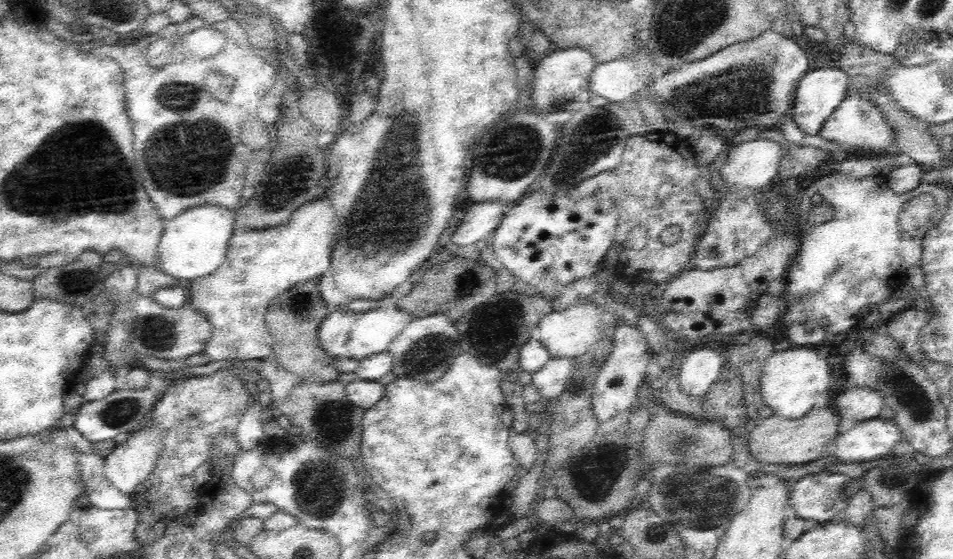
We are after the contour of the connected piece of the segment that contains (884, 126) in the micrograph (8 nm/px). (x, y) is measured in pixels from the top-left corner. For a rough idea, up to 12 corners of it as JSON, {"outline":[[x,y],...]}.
{"outline":[[848,88],[820,136],[864,154],[896,153],[893,128]]}

